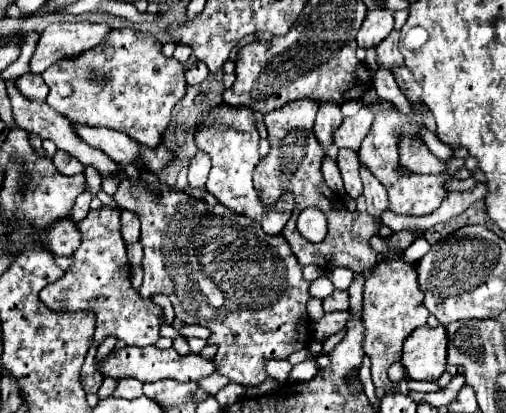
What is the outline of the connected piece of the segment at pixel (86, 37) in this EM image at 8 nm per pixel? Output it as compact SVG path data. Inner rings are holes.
M52 23L48 25L36 51L30 59L30 73L44 73L50 65L64 57L80 55L84 49L92 49L108 33L108 25L102 23Z

